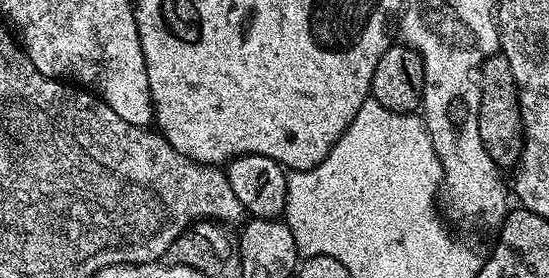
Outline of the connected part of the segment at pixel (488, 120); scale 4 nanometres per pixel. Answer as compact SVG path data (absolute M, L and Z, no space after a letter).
M503 54L486 58L478 69L480 86L480 109L478 110L478 134L482 136L482 146L486 154L501 170L515 169L520 162L520 151L524 149L524 130L520 122L520 104L516 101L516 83L514 74L510 74L510 62L506 62Z

